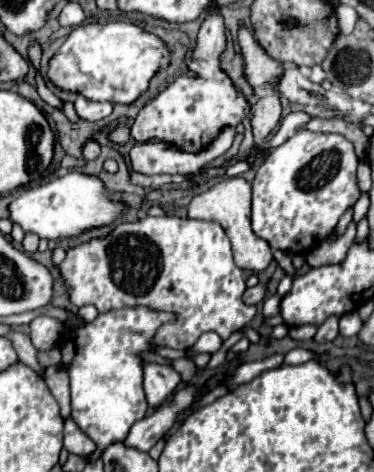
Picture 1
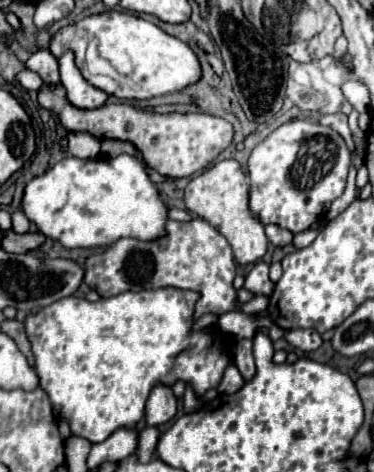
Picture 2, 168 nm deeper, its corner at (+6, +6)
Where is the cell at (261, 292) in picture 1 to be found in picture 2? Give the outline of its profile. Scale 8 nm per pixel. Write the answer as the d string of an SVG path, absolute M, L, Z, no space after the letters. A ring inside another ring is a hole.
M258 262L250 270L250 274L246 276L244 288L256 296L270 296L270 292L274 290L274 282L268 276L268 264L266 262Z

